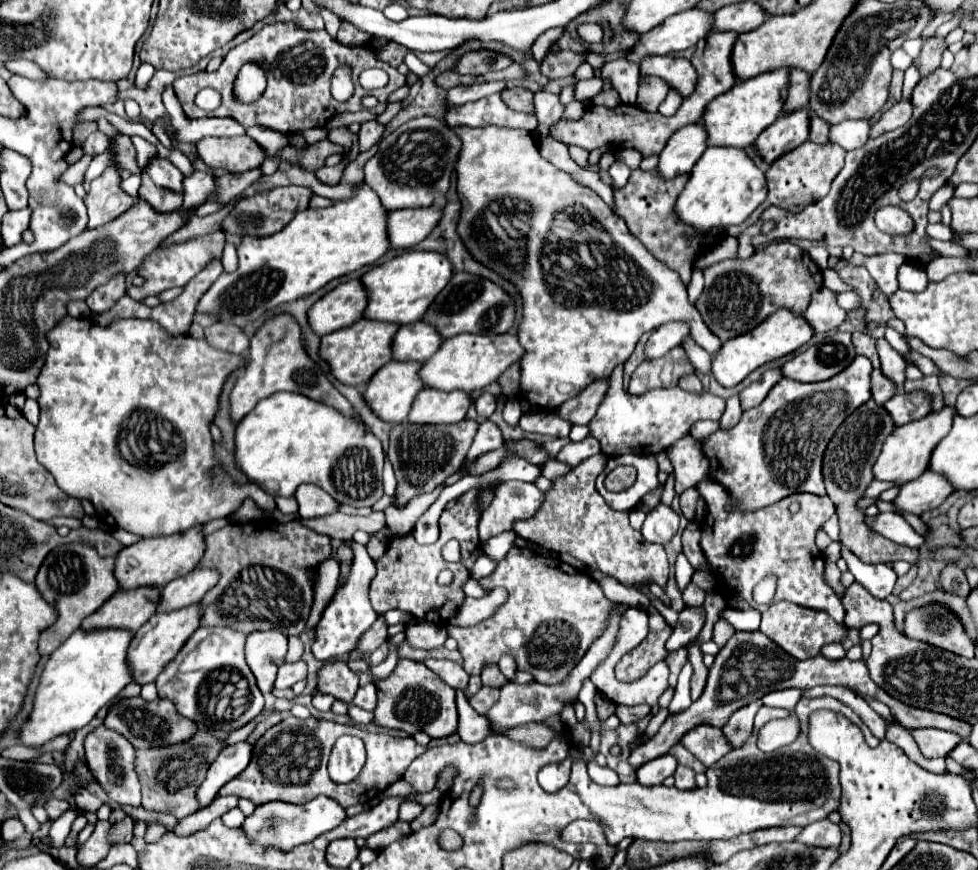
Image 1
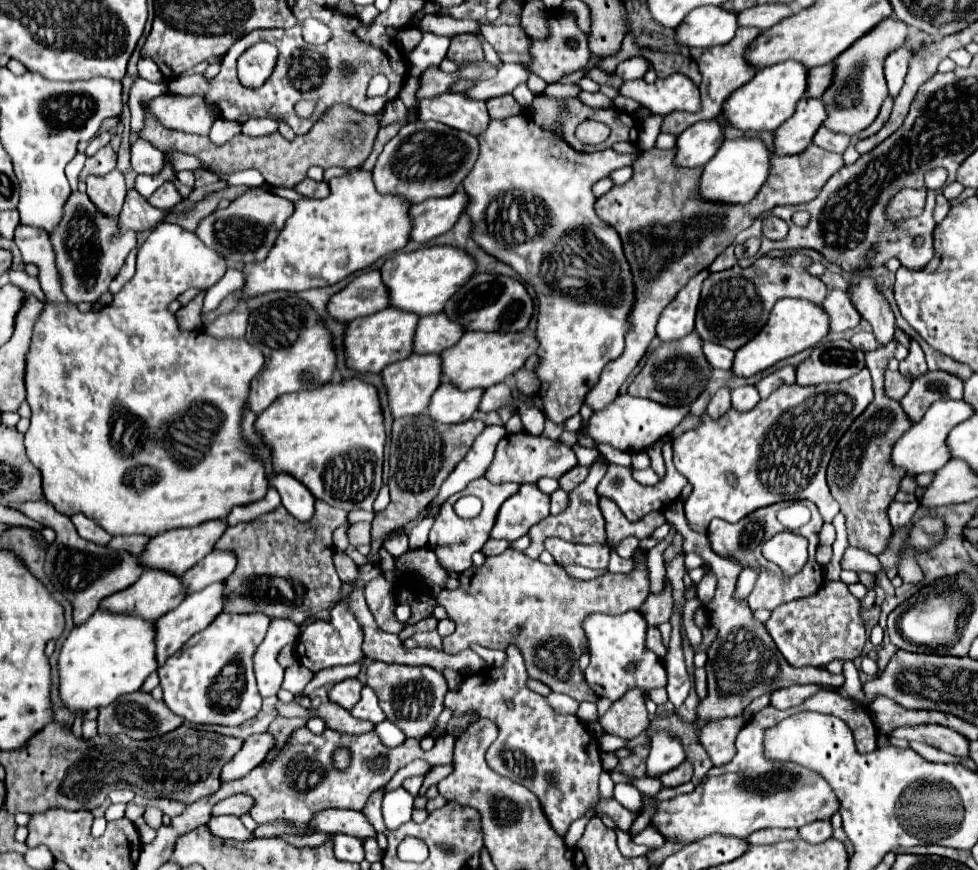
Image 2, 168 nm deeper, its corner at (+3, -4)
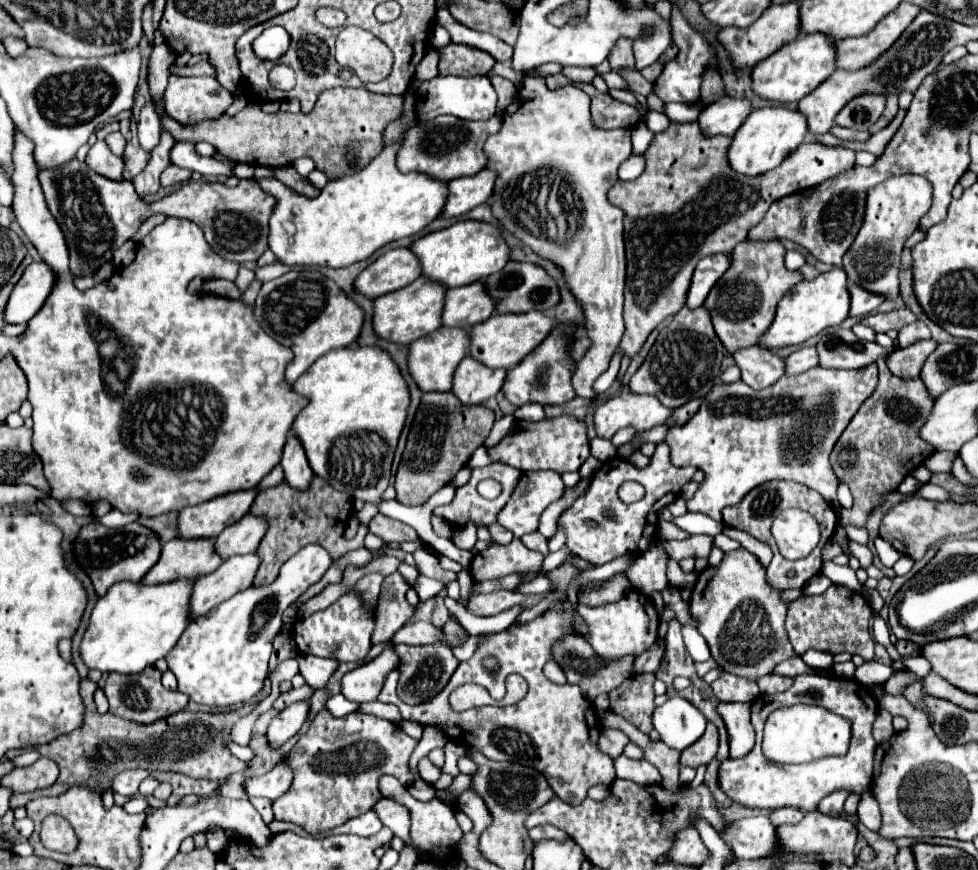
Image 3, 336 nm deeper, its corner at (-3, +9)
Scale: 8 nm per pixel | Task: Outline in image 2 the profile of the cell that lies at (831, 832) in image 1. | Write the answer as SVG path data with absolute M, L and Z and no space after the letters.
M828 819L822 821L814 821L810 825L804 825L802 829L798 829L798 837L808 841L808 843L822 843L828 841L832 837L832 827Z

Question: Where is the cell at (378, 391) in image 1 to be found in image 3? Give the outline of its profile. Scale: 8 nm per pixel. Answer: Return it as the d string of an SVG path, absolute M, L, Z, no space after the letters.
M438 328L430 336L414 340L410 344L408 368L422 392L448 392L452 388L452 376L460 360L468 354L470 332L466 328Z

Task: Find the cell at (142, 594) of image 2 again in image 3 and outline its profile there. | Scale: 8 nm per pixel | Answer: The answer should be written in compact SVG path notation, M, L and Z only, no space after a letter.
M176 538L162 546L158 564L144 576L144 584L172 582L214 572L224 560L214 550L214 538Z

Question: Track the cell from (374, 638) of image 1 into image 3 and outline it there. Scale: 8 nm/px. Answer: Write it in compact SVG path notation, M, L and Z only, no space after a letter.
M390 574L382 582L382 592L378 598L378 612L372 635L372 644L376 645L390 640L396 630L404 626L404 622L414 614L414 608L406 602L408 582L398 574Z

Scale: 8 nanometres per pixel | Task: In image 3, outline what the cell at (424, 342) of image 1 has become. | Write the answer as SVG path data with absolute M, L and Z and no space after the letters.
M468 284L460 288L450 288L446 292L446 304L442 312L442 326L472 328L492 316L496 300L484 292L484 284Z

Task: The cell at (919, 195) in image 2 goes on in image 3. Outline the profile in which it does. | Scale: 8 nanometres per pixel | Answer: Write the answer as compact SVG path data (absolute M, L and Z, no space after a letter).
M902 174L884 180L876 188L868 190L868 204L864 210L864 224L852 242L852 248L844 254L844 272L850 282L856 282L870 292L898 296L898 270L900 254L908 236L918 228L920 218L932 204L932 184L924 176Z

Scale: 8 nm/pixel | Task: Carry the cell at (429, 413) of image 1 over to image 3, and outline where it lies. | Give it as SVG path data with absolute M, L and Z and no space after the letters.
M466 356L454 374L452 392L462 400L462 404L482 404L502 390L506 374L504 368L494 370Z

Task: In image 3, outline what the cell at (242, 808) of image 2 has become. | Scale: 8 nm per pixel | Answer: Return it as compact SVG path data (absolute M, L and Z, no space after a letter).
M276 764L268 774L260 778L250 778L244 784L246 794L250 798L264 796L270 800L276 800L282 792L288 792L290 786L292 786L292 768L288 768L288 764Z

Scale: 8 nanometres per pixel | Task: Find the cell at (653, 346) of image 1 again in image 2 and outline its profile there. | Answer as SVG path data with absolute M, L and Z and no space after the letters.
M702 271L694 275L688 285L674 297L674 301L662 311L658 327L656 327L656 337L662 343L678 341L680 337L686 337L688 333L694 331L694 315L696 315L696 305L700 299L700 287L702 281L710 275L710 271Z

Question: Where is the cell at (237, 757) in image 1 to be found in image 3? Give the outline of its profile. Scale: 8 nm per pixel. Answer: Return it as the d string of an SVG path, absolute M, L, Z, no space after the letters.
M300 700L290 704L288 708L284 708L282 712L276 714L276 718L270 722L268 728L268 742L274 748L280 748L284 742L288 742L294 734L298 734L298 730L302 728L302 724L306 722L310 712L310 700Z

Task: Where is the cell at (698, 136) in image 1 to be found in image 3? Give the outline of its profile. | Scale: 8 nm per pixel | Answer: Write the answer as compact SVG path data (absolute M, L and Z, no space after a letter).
M724 96L700 112L698 124L706 136L734 136L750 112L750 100Z

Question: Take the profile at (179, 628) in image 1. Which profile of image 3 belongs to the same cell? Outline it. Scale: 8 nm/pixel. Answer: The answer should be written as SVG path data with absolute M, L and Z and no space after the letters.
M244 554L244 556L232 556L222 562L220 568L216 568L212 574L202 576L192 592L192 614L190 618L204 616L214 606L222 604L230 596L234 596L240 590L246 590L252 586L252 580L256 576L256 568L260 566L260 558L256 554Z

